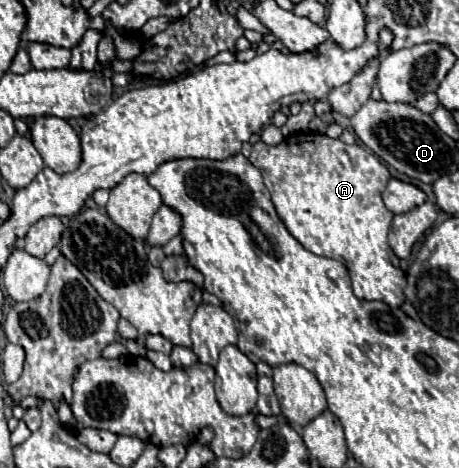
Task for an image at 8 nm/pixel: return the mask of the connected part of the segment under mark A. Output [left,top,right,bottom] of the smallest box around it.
[249,132,405,308]

